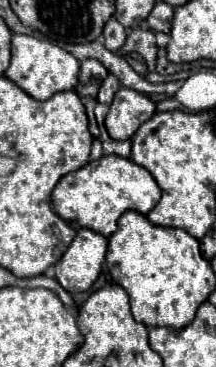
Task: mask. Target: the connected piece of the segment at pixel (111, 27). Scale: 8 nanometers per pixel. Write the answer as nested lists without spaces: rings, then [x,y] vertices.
[[[111,17],[103,29],[103,37],[105,37],[105,47],[109,51],[119,51],[127,39],[127,33],[125,27],[115,17]]]

